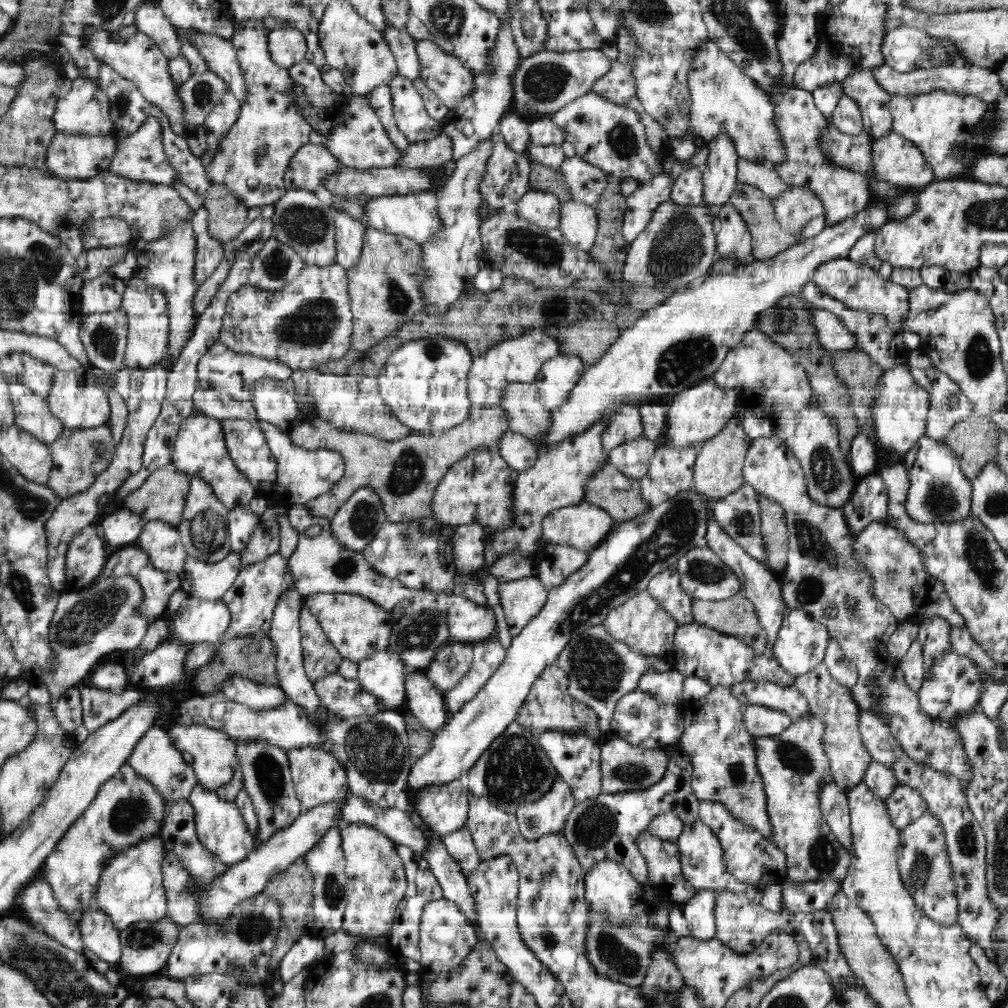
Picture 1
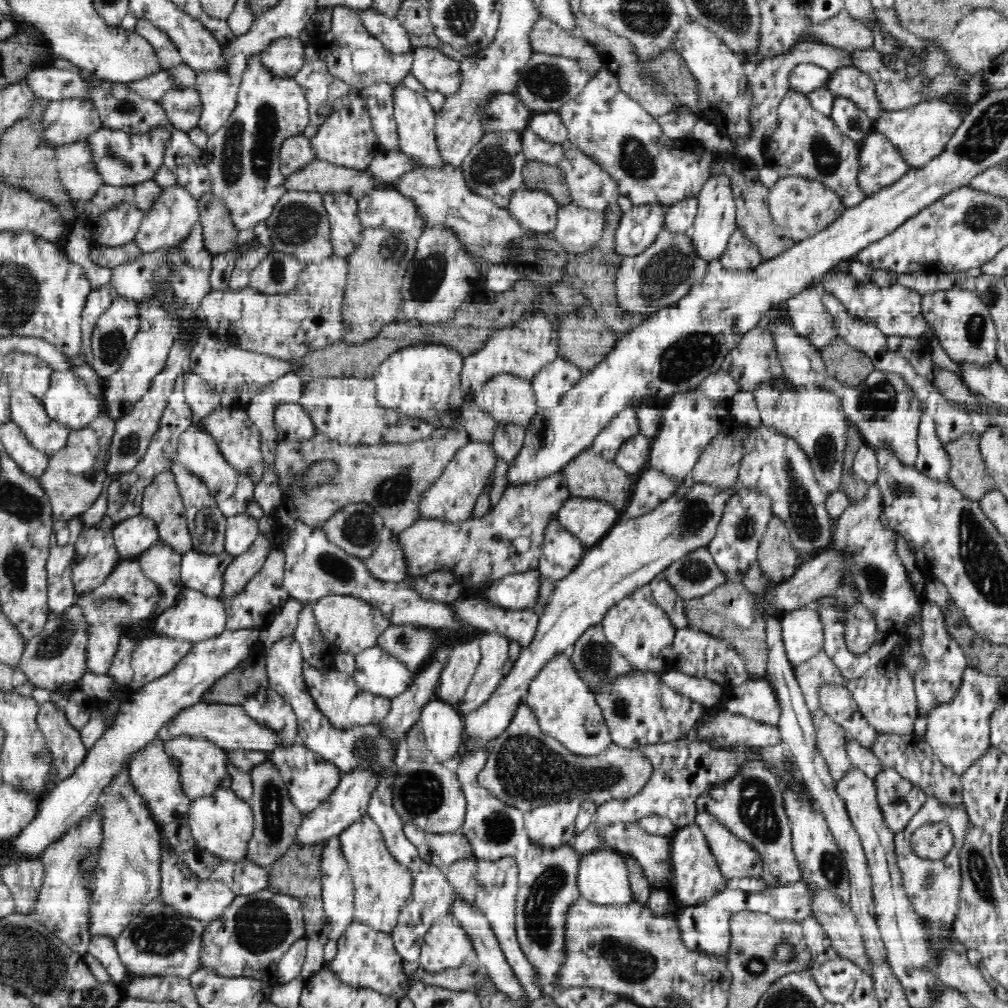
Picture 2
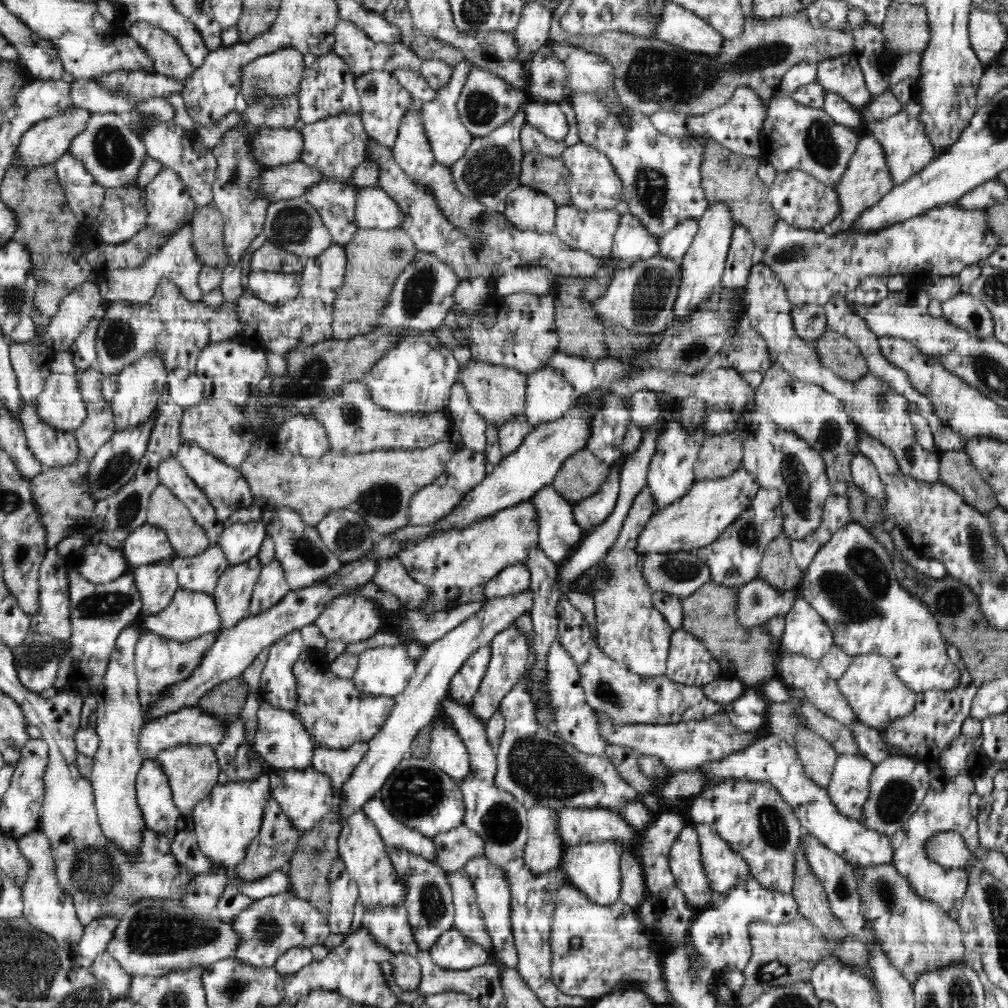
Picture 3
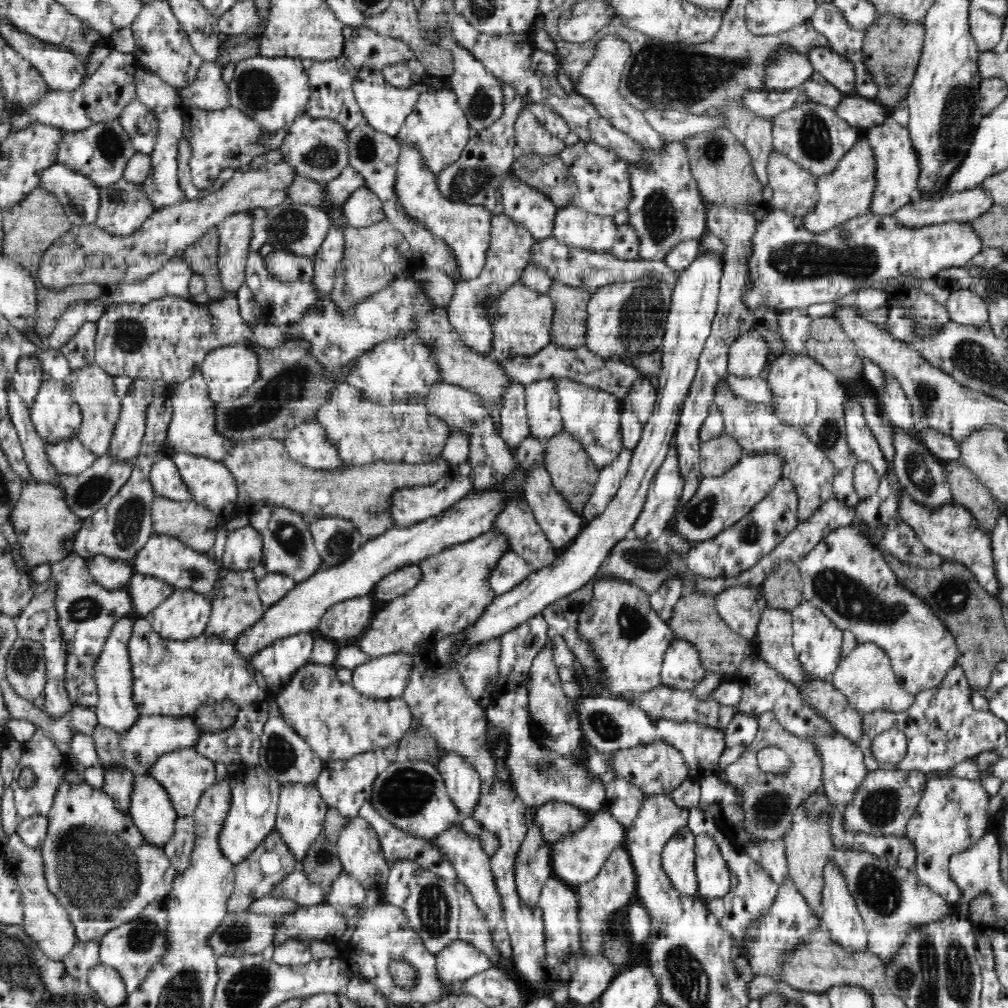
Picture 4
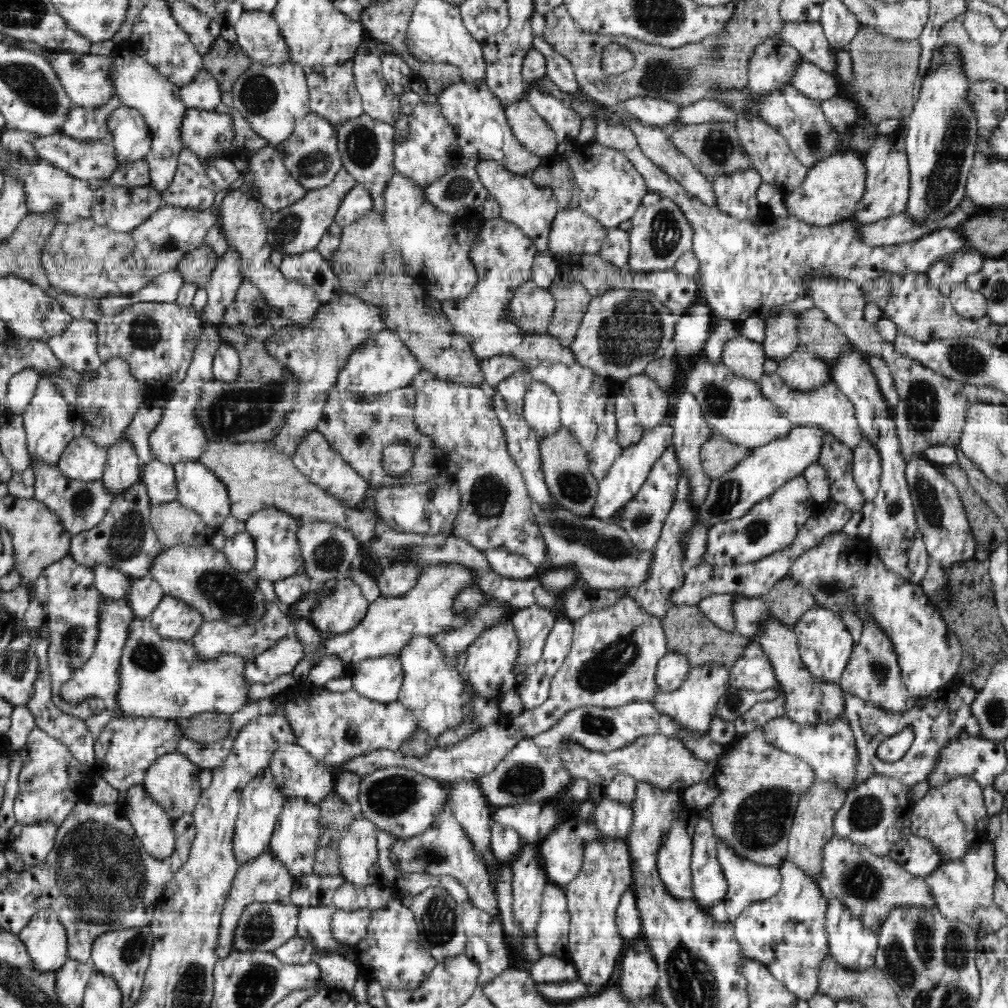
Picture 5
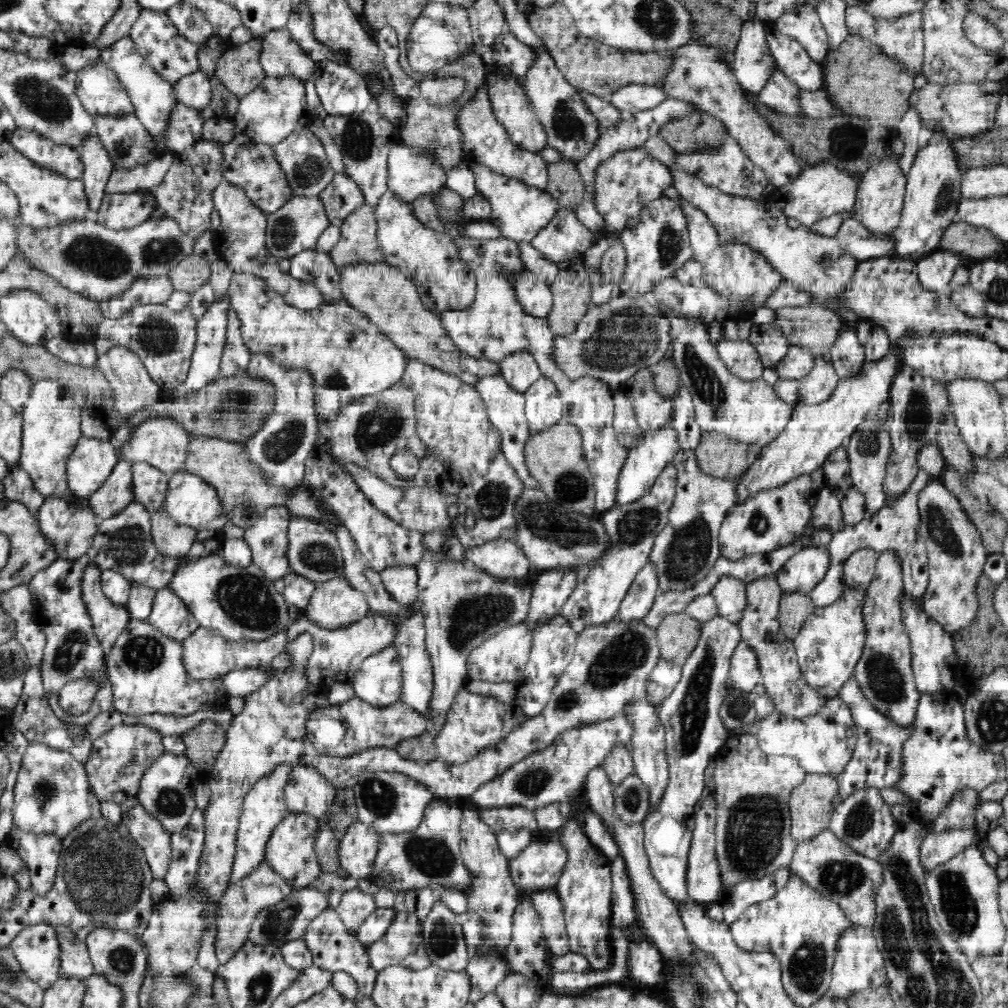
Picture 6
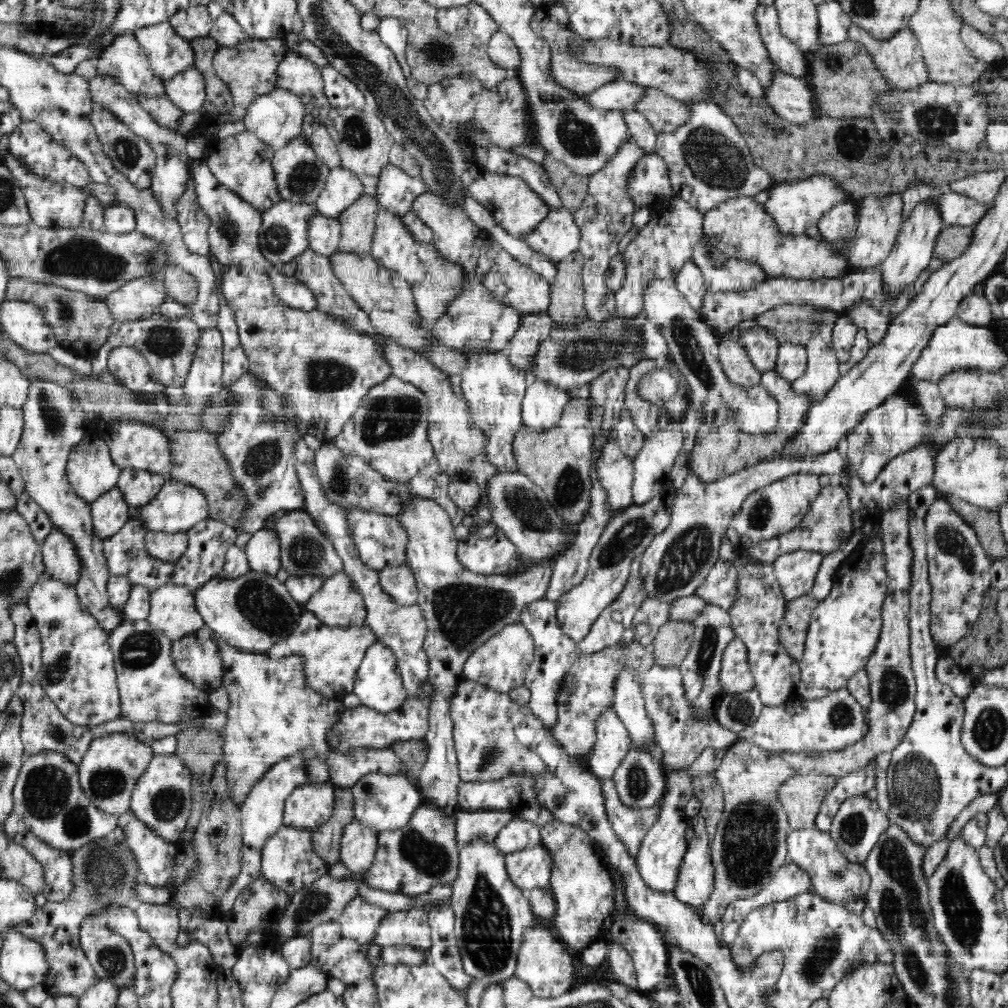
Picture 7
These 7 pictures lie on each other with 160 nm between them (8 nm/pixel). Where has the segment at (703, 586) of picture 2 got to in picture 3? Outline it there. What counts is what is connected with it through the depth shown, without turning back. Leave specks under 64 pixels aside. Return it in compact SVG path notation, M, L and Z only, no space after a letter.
M680 551L673 554L647 553L646 556L639 558L639 570L642 571L642 576L652 592L662 591L677 596L681 600L694 594L700 586L711 581L710 571L699 562L694 551Z

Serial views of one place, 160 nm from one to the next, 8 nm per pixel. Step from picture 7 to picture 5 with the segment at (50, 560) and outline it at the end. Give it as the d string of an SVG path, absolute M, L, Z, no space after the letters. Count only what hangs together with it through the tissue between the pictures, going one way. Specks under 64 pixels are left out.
M34 461L32 469L35 476L35 500L44 504L50 511L56 512L70 536L95 527L108 513L115 498L115 496L111 496L110 492L107 492L102 479L72 480L66 478L58 466L50 466L48 463L40 463L40 461Z

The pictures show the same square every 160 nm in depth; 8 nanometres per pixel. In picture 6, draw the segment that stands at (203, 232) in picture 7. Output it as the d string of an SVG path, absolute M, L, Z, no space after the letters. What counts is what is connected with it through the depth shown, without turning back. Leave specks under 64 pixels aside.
M212 141L208 148L198 146L175 154L174 163L165 174L162 184L151 189L161 210L169 217L174 217L182 231L194 240L198 240L210 228L210 214L214 210L211 192L218 183L224 181L222 148L222 145L218 146L218 143Z

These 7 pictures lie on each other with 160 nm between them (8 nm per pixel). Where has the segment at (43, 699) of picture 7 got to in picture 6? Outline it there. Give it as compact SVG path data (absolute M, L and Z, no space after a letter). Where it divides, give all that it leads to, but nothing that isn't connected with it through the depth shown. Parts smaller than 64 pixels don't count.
M32 665L27 671L18 704L10 710L12 726L18 729L28 742L40 742L60 751L68 751L78 762L86 764L92 748L92 740L84 725L66 723L56 716L48 702L41 677L41 665Z

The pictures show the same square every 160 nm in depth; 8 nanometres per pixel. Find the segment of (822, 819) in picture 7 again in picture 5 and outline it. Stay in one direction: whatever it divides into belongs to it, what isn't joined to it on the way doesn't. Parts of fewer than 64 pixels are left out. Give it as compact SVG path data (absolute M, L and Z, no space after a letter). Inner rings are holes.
M954 678L953 682L950 682L948 686L940 687L937 691L934 691L932 695L917 697L917 702L914 703L912 708L909 708L904 712L892 712L884 711L880 707L877 707L873 702L869 700L862 700L855 694L844 692L844 712L845 717L851 725L855 736L855 745L858 751L858 764L856 766L856 772L854 776L854 782L852 786L847 790L852 790L856 785L862 784L865 780L872 778L874 775L884 775L892 777L906 786L912 787L922 780L926 780L931 769L934 768L935 761L938 760L938 750L942 748L948 740L952 737L958 736L965 729L965 732L969 733L969 736L982 737L982 729L978 726L978 719L974 718L970 705L964 703L962 698L956 693L958 688L958 682ZM905 731L912 731L914 737L913 746L907 750L906 754L896 762L884 762L877 757L877 746L885 738L892 736L893 734L902 733Z

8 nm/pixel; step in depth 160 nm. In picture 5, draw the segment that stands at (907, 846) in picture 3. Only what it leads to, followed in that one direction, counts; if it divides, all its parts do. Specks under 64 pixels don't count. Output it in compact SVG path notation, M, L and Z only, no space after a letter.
M958 777L946 784L941 784L940 787L932 788L922 799L915 802L913 811L908 817L912 833L932 841L934 847L943 856L943 864L965 856L971 849L979 848L988 841L989 816L986 813L982 789L974 779Z

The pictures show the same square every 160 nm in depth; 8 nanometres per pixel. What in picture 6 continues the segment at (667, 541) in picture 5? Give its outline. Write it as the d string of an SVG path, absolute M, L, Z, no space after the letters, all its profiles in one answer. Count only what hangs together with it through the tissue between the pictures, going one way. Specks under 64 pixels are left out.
M649 562L638 571L634 582L620 603L618 614L613 620L642 621L644 616L650 612L657 592L658 573L656 573L654 563Z

